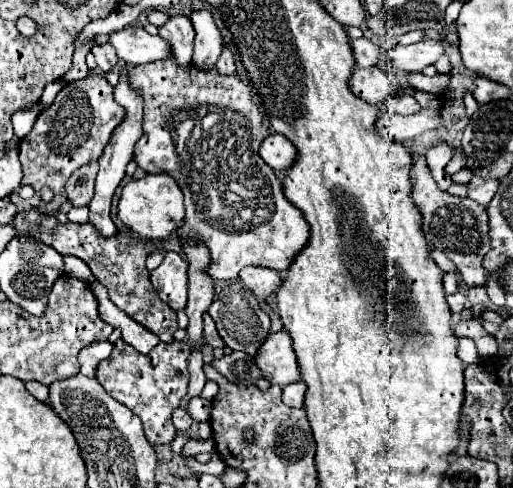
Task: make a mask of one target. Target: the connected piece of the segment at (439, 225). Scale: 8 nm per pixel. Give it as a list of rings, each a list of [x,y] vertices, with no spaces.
[[[418,157],[412,171],[412,199],[422,213],[422,231],[426,241],[436,249],[442,249],[453,263],[456,263],[462,280],[470,287],[484,287],[486,285],[486,272],[483,267],[484,255],[490,251],[490,237],[488,237],[488,215],[486,207],[476,203],[468,197],[456,197],[448,191],[440,189],[434,181],[426,157]]]

